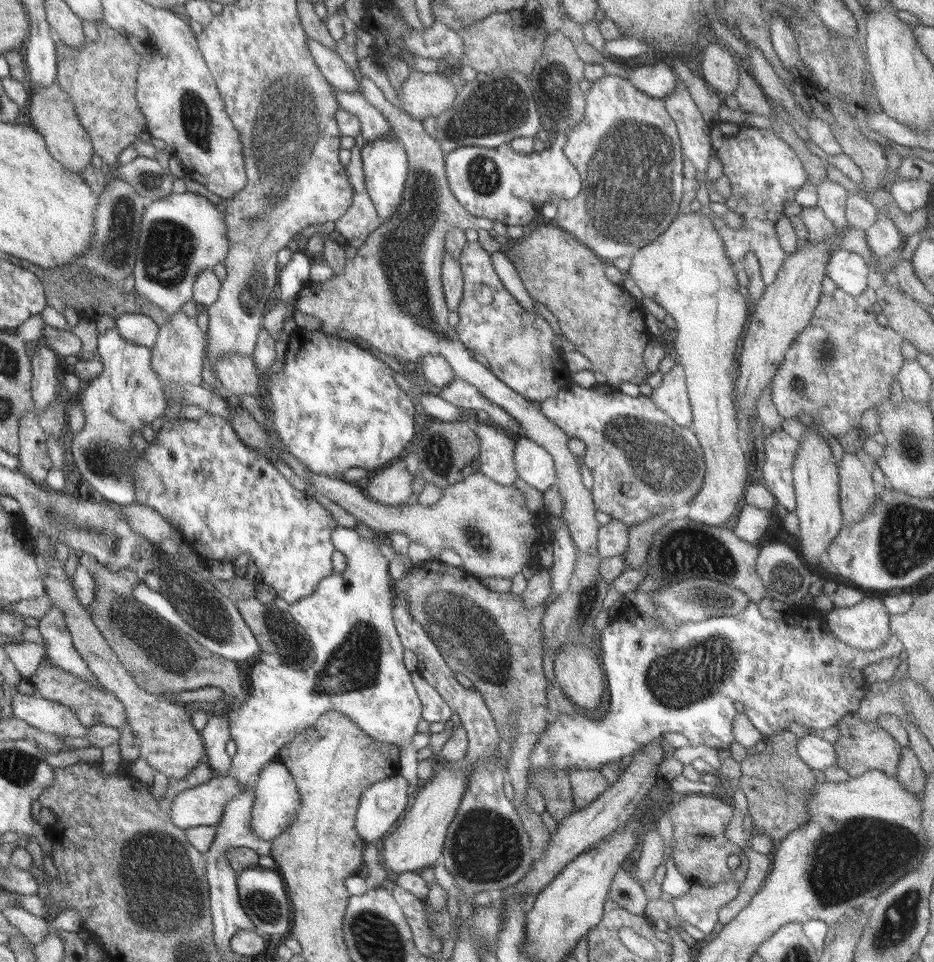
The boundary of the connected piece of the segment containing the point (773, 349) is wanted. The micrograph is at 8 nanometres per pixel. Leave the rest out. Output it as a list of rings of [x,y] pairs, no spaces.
[[[837,228],[832,237],[820,239],[820,243],[807,242],[803,247],[797,248],[796,252],[788,254],[777,272],[776,280],[770,286],[766,285],[754,314],[749,317],[738,360],[740,374],[735,380],[734,406],[737,414],[747,417],[755,426],[758,423],[756,414],[759,396],[776,376],[779,366],[786,358],[786,351],[794,339],[806,329],[822,298],[821,284],[825,276],[825,266],[831,253],[839,248],[840,240],[844,238],[843,230]]]

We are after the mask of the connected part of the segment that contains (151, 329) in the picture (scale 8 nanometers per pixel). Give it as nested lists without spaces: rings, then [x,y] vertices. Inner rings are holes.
[[[124,314],[114,319],[116,321],[115,328],[119,330],[121,337],[126,342],[137,343],[150,349],[154,346],[159,327],[149,317]]]

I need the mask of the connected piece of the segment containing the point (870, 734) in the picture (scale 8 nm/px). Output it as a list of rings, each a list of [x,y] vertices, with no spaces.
[[[856,714],[845,715],[836,724],[840,732],[838,740],[833,744],[837,754],[837,766],[843,768],[851,778],[856,778],[869,770],[879,770],[897,776],[903,746],[880,725],[878,722],[862,722]]]

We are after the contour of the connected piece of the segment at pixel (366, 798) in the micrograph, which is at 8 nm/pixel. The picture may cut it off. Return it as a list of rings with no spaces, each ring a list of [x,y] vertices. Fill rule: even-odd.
[[[399,773],[396,776],[371,784],[360,800],[355,829],[366,843],[379,841],[392,824],[406,812],[410,788]]]

